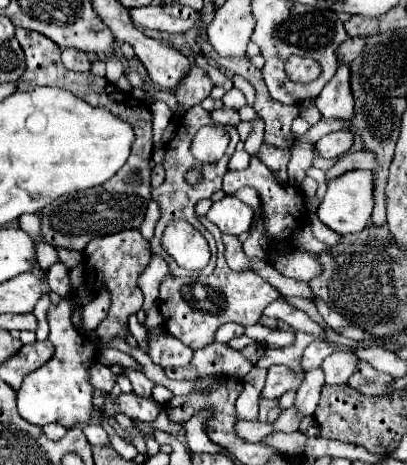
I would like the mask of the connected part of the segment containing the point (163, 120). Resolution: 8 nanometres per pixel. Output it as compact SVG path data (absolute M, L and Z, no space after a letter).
M155 101L151 109L153 109L153 133L155 133L155 141L159 143L165 127L169 125L169 121L173 117L173 111L169 109L169 105L165 101Z

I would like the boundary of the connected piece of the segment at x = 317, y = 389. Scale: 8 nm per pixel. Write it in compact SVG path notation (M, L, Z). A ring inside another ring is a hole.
M321 367L309 369L309 371L305 373L305 379L303 379L299 391L297 391L295 407L297 407L301 413L313 415L313 411L315 411L315 407L317 407L317 403L319 403L323 385L325 385L323 369L321 369Z

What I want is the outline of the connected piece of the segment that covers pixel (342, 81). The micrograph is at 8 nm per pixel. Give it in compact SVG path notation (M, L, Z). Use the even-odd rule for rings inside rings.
M339 65L335 77L315 101L321 119L353 119L353 95L349 89L349 65Z

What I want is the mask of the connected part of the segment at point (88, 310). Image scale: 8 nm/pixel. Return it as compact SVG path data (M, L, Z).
M103 289L103 291L95 297L95 301L93 301L91 305L85 305L85 307L83 307L83 327L85 327L85 331L97 329L97 325L107 317L107 311L109 311L109 305L111 305L109 299L111 299L111 297L109 297L107 289Z

